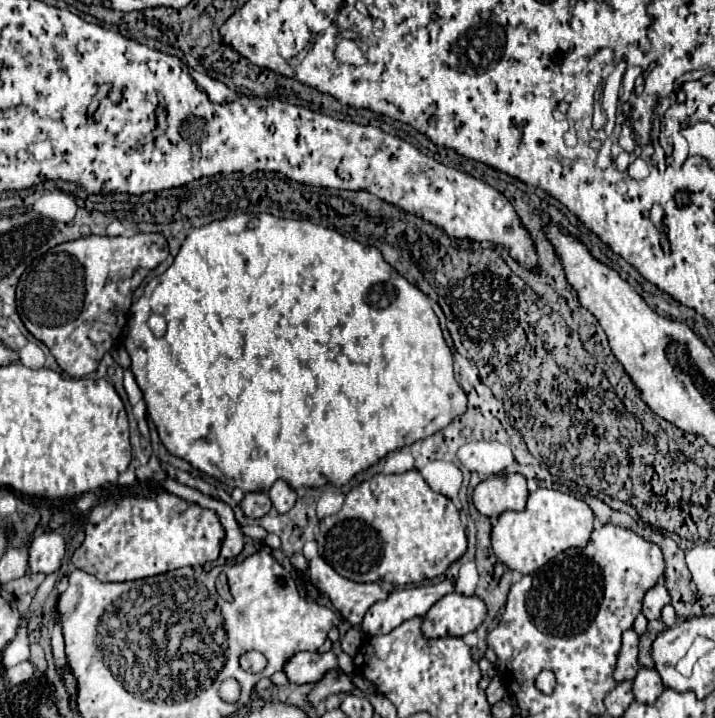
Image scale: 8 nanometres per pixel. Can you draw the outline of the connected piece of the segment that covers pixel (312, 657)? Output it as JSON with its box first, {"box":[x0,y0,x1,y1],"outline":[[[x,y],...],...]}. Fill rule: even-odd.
{"box":[284,650,342,684],"outline":[[[332,650],[326,654],[298,652],[284,666],[284,672],[286,672],[288,680],[296,682],[296,684],[316,684],[328,672],[334,672],[338,676],[342,674],[342,670],[338,666],[338,656]]]}

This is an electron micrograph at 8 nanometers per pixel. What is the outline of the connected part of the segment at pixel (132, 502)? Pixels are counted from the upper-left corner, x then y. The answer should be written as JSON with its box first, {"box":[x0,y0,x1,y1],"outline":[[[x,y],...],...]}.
{"box":[72,490,226,582],"outline":[[[160,490],[154,496],[144,496],[144,498],[124,496],[124,498],[108,498],[106,502],[98,502],[90,510],[84,530],[86,530],[86,538],[82,546],[72,554],[72,564],[74,568],[96,576],[100,582],[140,580],[140,578],[164,574],[182,566],[202,566],[220,556],[220,546],[226,536],[226,532],[222,530],[220,518],[214,510],[192,504],[166,490]]]}

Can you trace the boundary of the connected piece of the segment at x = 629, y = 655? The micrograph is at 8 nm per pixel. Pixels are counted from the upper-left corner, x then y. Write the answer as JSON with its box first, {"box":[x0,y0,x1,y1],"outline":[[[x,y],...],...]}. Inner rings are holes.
{"box":[614,628,640,682],"outline":[[[630,628],[622,634],[622,648],[620,648],[616,670],[614,670],[614,680],[616,682],[632,680],[636,676],[638,668],[640,668],[640,664],[638,664],[638,634]]]}

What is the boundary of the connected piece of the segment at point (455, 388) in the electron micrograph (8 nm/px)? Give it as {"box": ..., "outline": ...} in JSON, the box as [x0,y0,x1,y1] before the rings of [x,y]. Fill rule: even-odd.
{"box":[126,214,466,492],"outline":[[[240,214],[194,228],[182,242],[174,264],[162,276],[152,278],[146,284],[144,294],[132,306],[126,350],[132,358],[130,370],[144,394],[148,416],[152,418],[166,450],[184,458],[200,472],[214,476],[230,488],[242,488],[244,492],[266,492],[278,478],[286,480],[294,490],[302,486],[318,488],[328,482],[340,488],[354,474],[376,464],[388,452],[432,436],[448,426],[452,418],[466,412],[466,394],[454,380],[452,352],[444,342],[428,296],[400,276],[384,260],[378,248],[364,246],[336,230],[312,224],[306,218],[296,220],[272,214]],[[152,314],[160,314],[168,322],[162,338],[156,338],[148,328],[148,318]]]}

